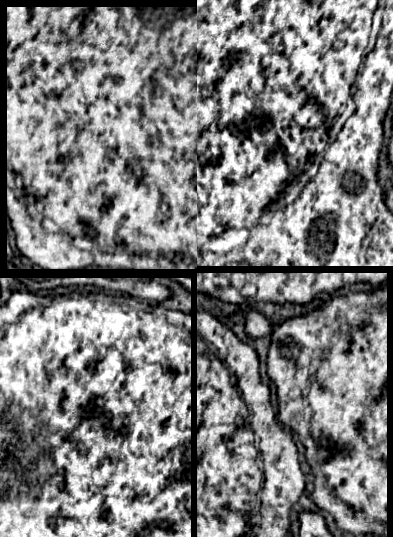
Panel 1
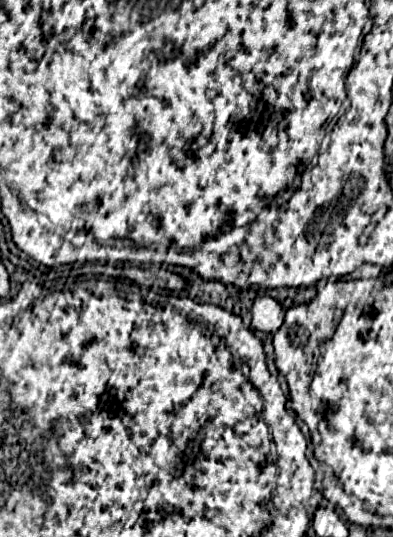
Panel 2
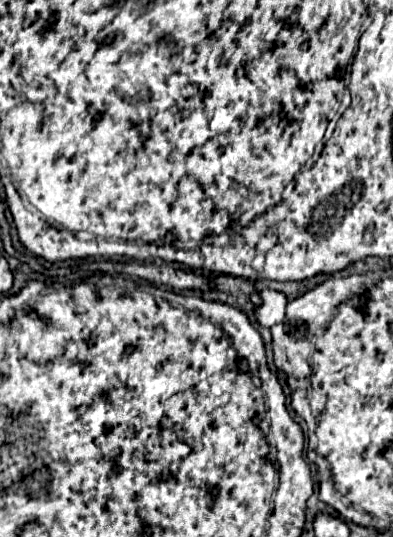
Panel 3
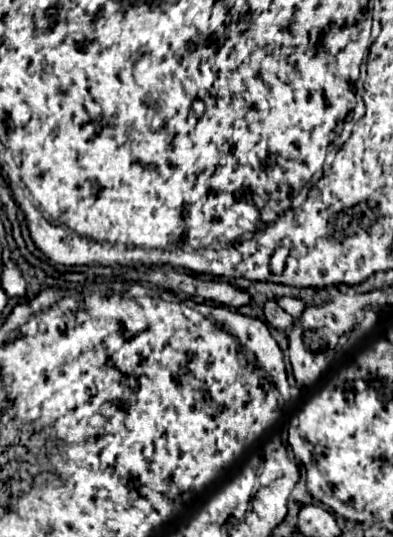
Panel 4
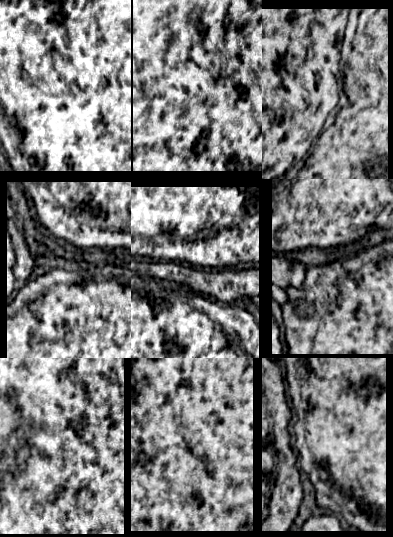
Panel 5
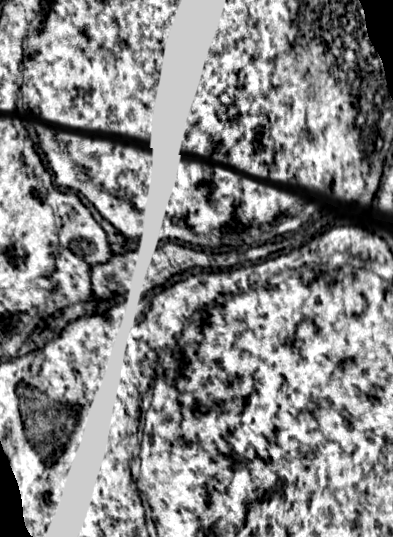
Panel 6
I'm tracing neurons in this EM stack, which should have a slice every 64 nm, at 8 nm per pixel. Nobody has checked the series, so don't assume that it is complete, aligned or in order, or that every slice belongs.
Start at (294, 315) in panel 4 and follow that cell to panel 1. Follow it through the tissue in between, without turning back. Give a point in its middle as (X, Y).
(257, 326)

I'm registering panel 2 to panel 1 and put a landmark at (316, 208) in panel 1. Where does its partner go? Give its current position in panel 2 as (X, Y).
(315, 207)

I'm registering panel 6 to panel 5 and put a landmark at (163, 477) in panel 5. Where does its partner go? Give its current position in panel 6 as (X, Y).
(122, 66)

